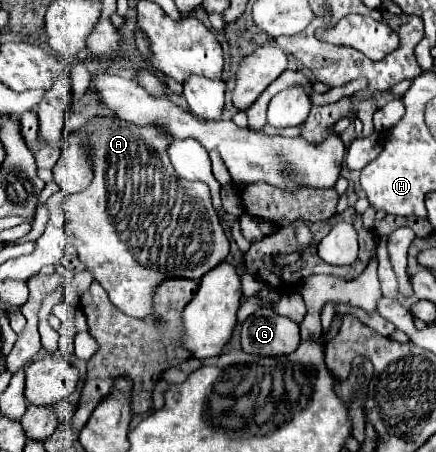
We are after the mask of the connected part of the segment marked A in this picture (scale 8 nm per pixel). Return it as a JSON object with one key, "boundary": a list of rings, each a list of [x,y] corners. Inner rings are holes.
{"boundary":[[[94,115],[86,121],[88,129],[90,129],[90,135],[86,139],[86,149],[88,149],[88,157],[92,161],[92,171],[94,171],[94,179],[92,183],[80,191],[80,193],[74,193],[74,195],[68,195],[64,197],[64,213],[66,213],[66,237],[68,237],[68,245],[76,249],[76,255],[78,259],[86,265],[86,269],[92,273],[94,281],[98,281],[110,301],[126,315],[130,317],[136,317],[136,319],[144,319],[148,315],[154,313],[154,291],[156,287],[166,281],[166,279],[192,279],[192,281],[200,281],[200,277],[204,273],[208,273],[210,269],[214,269],[218,263],[222,263],[228,255],[228,237],[218,221],[218,215],[212,207],[212,201],[210,201],[210,189],[206,183],[200,183],[200,181],[188,181],[188,179],[182,179],[182,177],[176,177],[176,171],[174,167],[170,165],[170,159],[168,159],[168,147],[172,143],[172,135],[170,133],[164,133],[162,129],[156,129],[156,127],[150,127],[150,125],[136,125],[136,123],[130,123],[130,121],[124,121],[120,119],[118,115]]]}

